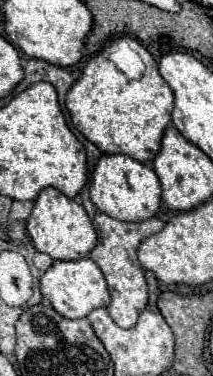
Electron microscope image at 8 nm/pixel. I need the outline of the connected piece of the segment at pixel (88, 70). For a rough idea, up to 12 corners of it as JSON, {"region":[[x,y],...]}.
{"region":[[100,52],[64,106],[104,154],[148,164],[174,94],[150,52],[130,82]]}

